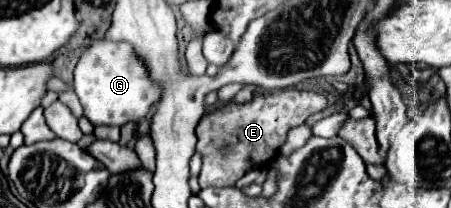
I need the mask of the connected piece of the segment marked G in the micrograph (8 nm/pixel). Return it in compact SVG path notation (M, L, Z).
M96 39L88 45L74 69L74 91L84 107L84 117L92 125L124 125L148 115L150 107L160 99L160 83L156 83L132 45L126 41Z

